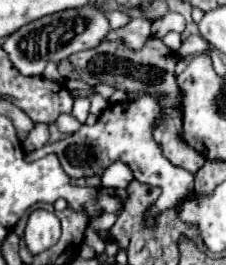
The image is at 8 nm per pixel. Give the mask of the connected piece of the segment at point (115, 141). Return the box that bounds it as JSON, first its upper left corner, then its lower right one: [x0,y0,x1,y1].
[26,95,192,211]

